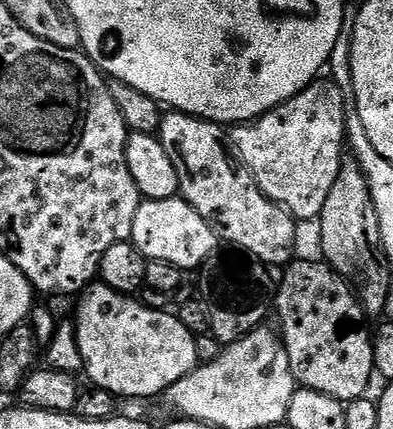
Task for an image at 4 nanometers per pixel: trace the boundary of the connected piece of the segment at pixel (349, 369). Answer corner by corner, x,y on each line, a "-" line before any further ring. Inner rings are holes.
297,258
282,272
285,273
282,274
281,280
279,276
279,283
275,288
275,316
277,312
277,320
281,323
279,335
285,343
293,379
300,387
327,394
342,402
362,399
368,393
365,391
368,390
369,383
375,380
375,369
371,324
365,315
365,309
361,307
357,293
340,274
324,262
316,264
313,260

